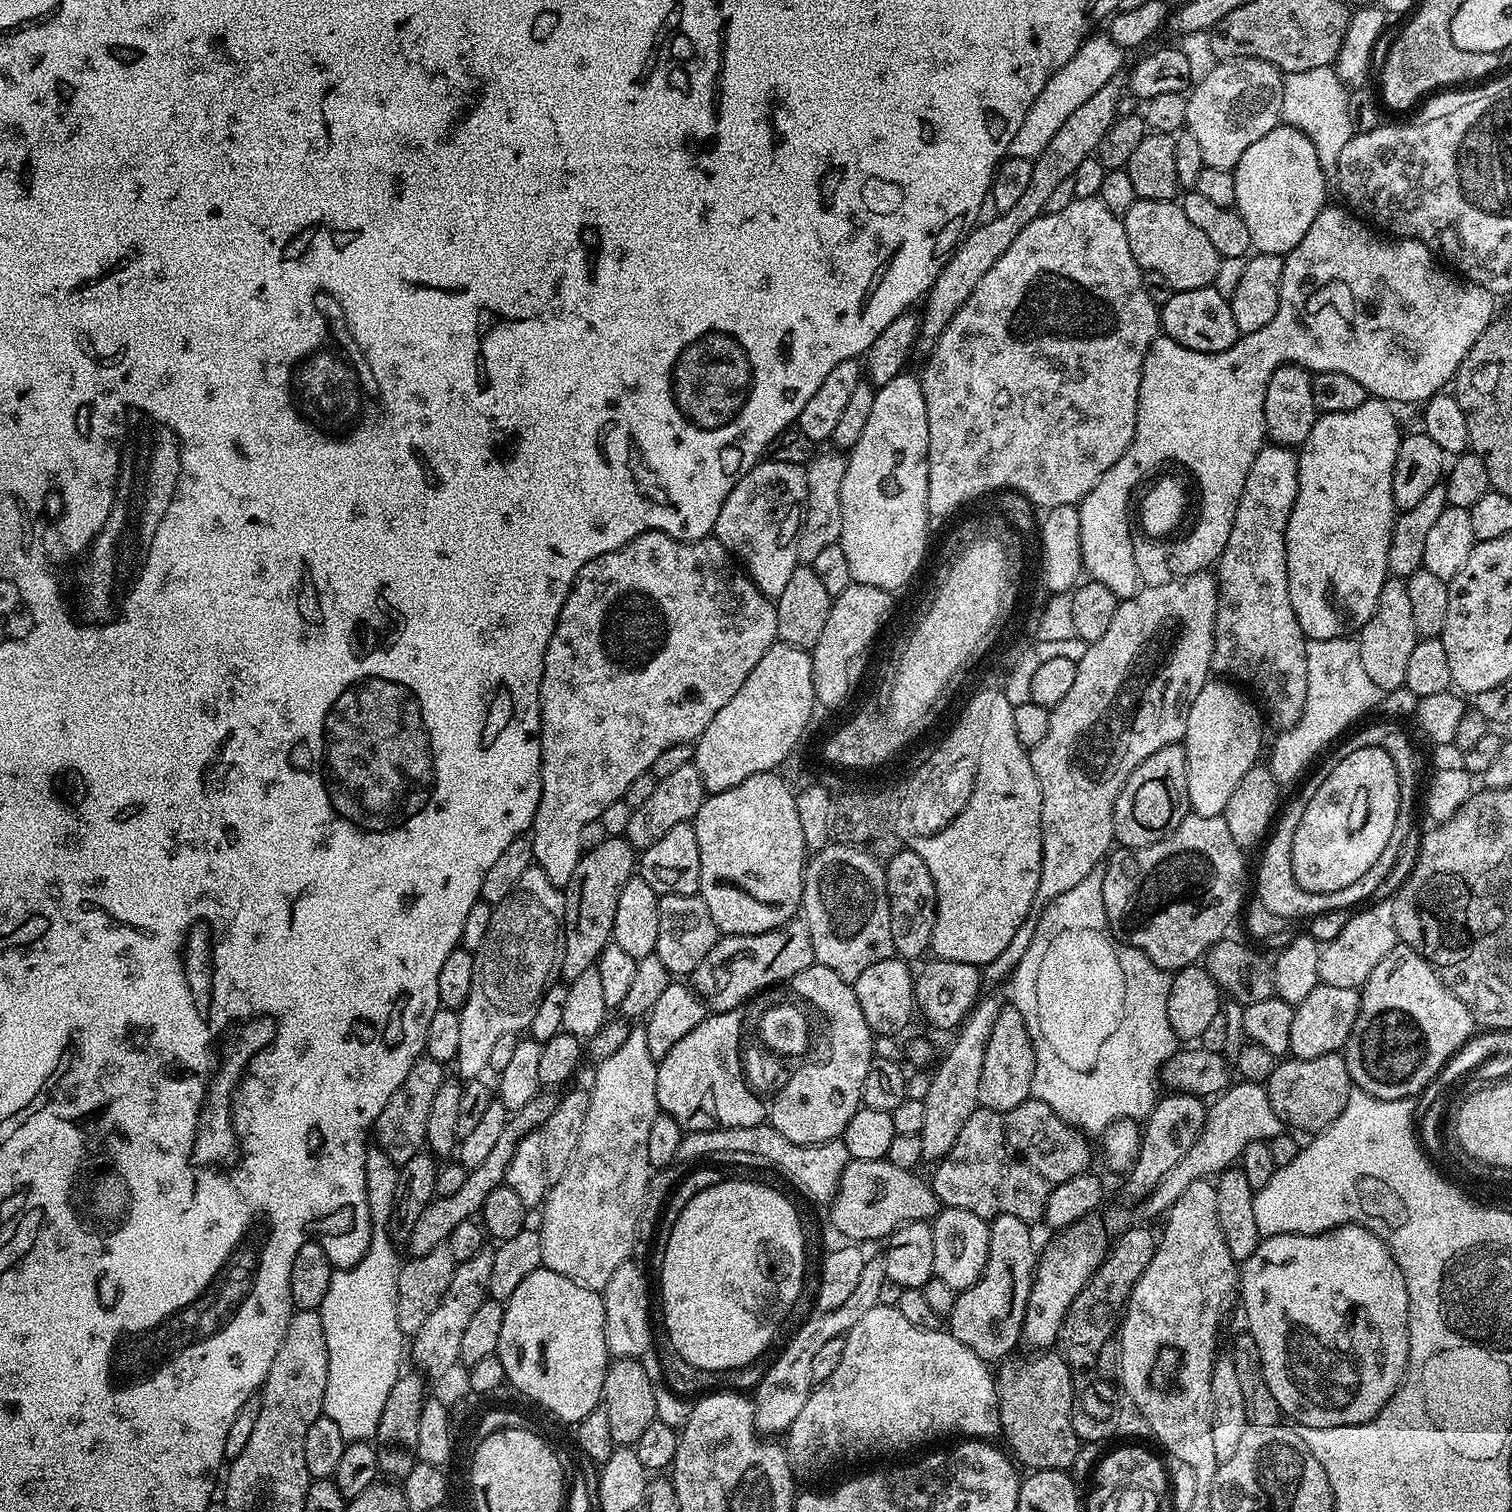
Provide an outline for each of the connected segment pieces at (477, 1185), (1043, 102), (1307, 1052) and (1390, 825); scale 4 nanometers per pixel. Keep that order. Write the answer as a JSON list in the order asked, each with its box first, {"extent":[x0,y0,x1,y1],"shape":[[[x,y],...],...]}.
[{"extent":[406,1094,556,1256],"shape":[[[537,1094],[533,1100],[526,1102],[526,1106],[522,1106],[517,1112],[509,1115],[506,1130],[502,1130],[502,1135],[494,1145],[494,1150],[490,1150],[490,1154],[484,1159],[482,1166],[469,1171],[466,1182],[462,1182],[461,1188],[456,1193],[449,1196],[436,1196],[432,1203],[426,1206],[426,1210],[422,1210],[418,1222],[414,1222],[414,1230],[406,1242],[406,1248],[409,1248],[412,1256],[421,1256],[434,1250],[434,1246],[447,1242],[452,1230],[457,1229],[462,1222],[473,1219],[479,1213],[486,1198],[490,1198],[490,1190],[504,1184],[504,1175],[510,1166],[510,1158],[514,1158],[514,1150],[518,1146],[518,1142],[528,1133],[543,1129],[546,1118],[550,1118],[556,1102],[555,1095]]]},{"extent":[1008,34,1125,161],"shape":[[[1092,34],[1083,40],[1074,58],[1057,70],[1046,86],[1042,86],[1042,94],[1034,98],[1034,106],[1030,106],[1026,118],[1022,118],[1022,126],[1018,126],[1018,134],[1014,134],[1010,142],[1008,156],[1033,161],[1038,154],[1042,154],[1050,138],[1054,138],[1054,134],[1058,134],[1058,129],[1065,124],[1066,118],[1070,118],[1070,114],[1074,114],[1074,110],[1078,110],[1078,106],[1082,106],[1091,96],[1098,94],[1102,86],[1121,75],[1119,72],[1124,64],[1124,56],[1125,49],[1118,47],[1106,34]]]},{"extent":[1288,982,1360,1059],"shape":[[[1321,982],[1314,990],[1310,990],[1310,994],[1306,994],[1306,998],[1302,998],[1300,1004],[1295,1005],[1295,1010],[1294,1022],[1290,1022],[1290,1046],[1288,1047],[1288,1052],[1295,1059],[1318,1058],[1331,1052],[1340,1052],[1347,1045],[1348,1035],[1352,1033],[1356,1015],[1360,1013],[1360,992],[1355,988],[1330,986]]]},{"extent":[1292,746,1400,892],"shape":[[[1383,746],[1353,747],[1329,767],[1326,782],[1314,790],[1302,822],[1294,830],[1292,869],[1298,886],[1311,892],[1342,890],[1378,862],[1394,834],[1400,805],[1398,774]]]}]

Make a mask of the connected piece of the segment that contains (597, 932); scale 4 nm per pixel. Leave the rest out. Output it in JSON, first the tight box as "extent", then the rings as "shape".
{"extent":[559,836,638,982],"shape":[[[610,836],[602,846],[584,852],[564,893],[564,943],[560,957],[559,975],[571,982],[578,974],[589,971],[600,959],[612,939],[614,914],[618,910],[618,894],[634,874],[638,852],[623,836]]]}

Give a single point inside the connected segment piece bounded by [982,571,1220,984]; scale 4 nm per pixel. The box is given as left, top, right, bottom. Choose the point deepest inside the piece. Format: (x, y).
(1133, 689)

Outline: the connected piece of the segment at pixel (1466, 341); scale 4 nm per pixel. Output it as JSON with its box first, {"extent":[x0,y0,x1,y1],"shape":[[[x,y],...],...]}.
{"extent":[1128,206,1497,550],"shape":[[[1325,206],[1318,214],[1318,218],[1314,218],[1314,222],[1310,222],[1310,230],[1306,230],[1306,235],[1302,238],[1302,242],[1298,242],[1298,246],[1294,246],[1294,250],[1290,250],[1284,256],[1284,269],[1282,270],[1280,297],[1278,298],[1278,314],[1274,314],[1274,318],[1270,318],[1270,322],[1266,322],[1266,326],[1262,326],[1262,330],[1243,333],[1236,344],[1230,346],[1230,350],[1225,352],[1195,352],[1178,342],[1174,342],[1169,336],[1163,334],[1157,335],[1148,348],[1148,353],[1142,366],[1136,429],[1134,430],[1134,438],[1128,448],[1138,452],[1136,458],[1144,466],[1148,466],[1156,456],[1163,457],[1164,455],[1172,456],[1174,454],[1175,457],[1187,461],[1187,465],[1196,471],[1196,475],[1202,476],[1202,480],[1205,483],[1205,491],[1210,497],[1209,512],[1207,518],[1200,521],[1200,528],[1196,528],[1192,538],[1208,536],[1208,544],[1214,550],[1216,550],[1216,544],[1226,544],[1226,541],[1224,541],[1224,520],[1229,520],[1231,524],[1234,522],[1234,514],[1238,510],[1238,498],[1246,486],[1246,474],[1250,474],[1250,466],[1254,466],[1254,458],[1266,443],[1264,399],[1266,398],[1266,390],[1274,370],[1278,370],[1284,364],[1296,364],[1300,368],[1307,368],[1316,372],[1338,370],[1342,374],[1347,374],[1349,378],[1356,379],[1368,391],[1369,397],[1379,398],[1385,402],[1397,400],[1400,404],[1412,404],[1415,400],[1427,402],[1429,398],[1437,395],[1443,389],[1440,387],[1447,380],[1449,383],[1455,377],[1456,371],[1459,370],[1466,358],[1466,354],[1470,354],[1474,342],[1478,342],[1478,338],[1486,330],[1486,326],[1492,323],[1494,319],[1492,311],[1495,310],[1497,301],[1492,293],[1475,284],[1473,280],[1457,278],[1451,271],[1445,270],[1438,263],[1432,249],[1427,248],[1426,245],[1417,240],[1385,238],[1379,231],[1369,227],[1359,215],[1353,214],[1347,207],[1339,207]]]}

